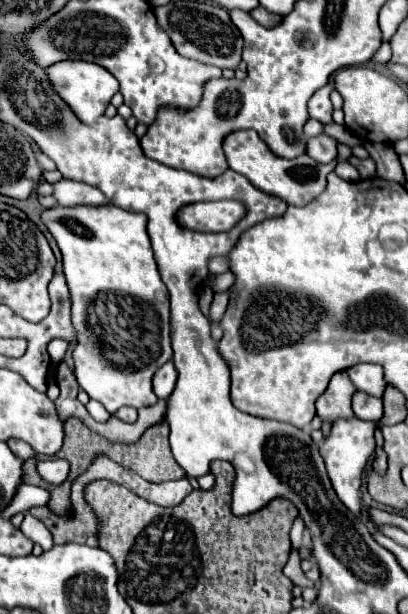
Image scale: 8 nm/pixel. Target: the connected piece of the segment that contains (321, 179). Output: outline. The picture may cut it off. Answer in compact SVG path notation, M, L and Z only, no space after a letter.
M241 130L241 132L233 132L225 138L225 144L223 144L223 150L225 150L225 156L227 156L227 162L229 162L229 168L233 168L235 172L243 174L245 178L249 178L249 182L271 194L271 196L279 196L281 200L285 200L287 204L291 206L305 206L309 204L311 200L315 200L327 186L327 174L321 174L319 172L319 166L327 166L327 168L335 168L337 162L341 160L347 160L351 156L351 150L349 146L341 144L339 146L339 156L329 162L329 164L317 164L313 158L309 158L307 154L295 158L295 160L287 160L287 158L281 158L281 156L275 156L267 144L263 144L263 140L259 140L257 132L255 130Z

